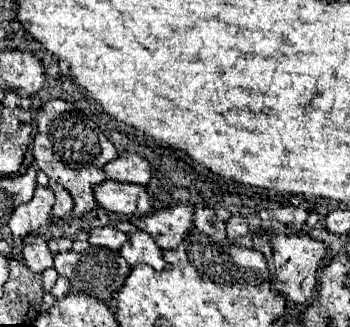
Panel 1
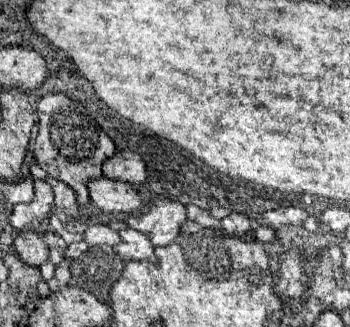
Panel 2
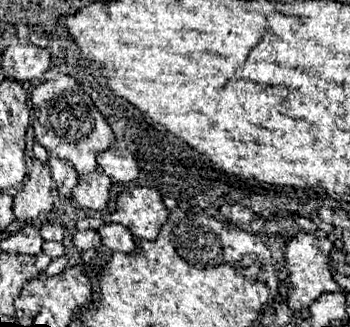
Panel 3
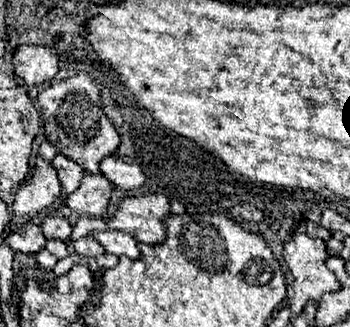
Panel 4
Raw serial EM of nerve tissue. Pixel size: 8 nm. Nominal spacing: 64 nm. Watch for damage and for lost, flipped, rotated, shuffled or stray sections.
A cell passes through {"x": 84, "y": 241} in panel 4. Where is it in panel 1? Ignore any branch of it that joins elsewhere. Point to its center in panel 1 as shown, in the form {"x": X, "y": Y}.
{"x": 110, "y": 238}

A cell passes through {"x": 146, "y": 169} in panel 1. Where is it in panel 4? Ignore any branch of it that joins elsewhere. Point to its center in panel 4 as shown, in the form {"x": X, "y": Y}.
{"x": 124, "y": 172}

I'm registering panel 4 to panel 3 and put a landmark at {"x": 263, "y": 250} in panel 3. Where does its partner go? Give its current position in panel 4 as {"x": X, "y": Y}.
{"x": 271, "y": 257}

